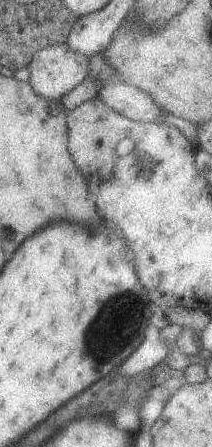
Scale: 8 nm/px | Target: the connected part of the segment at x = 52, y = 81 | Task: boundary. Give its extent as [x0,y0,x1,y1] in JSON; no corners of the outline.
[30,45,91,102]

